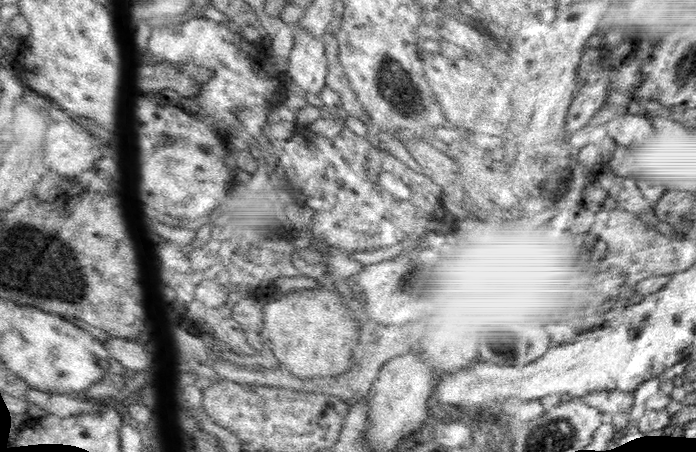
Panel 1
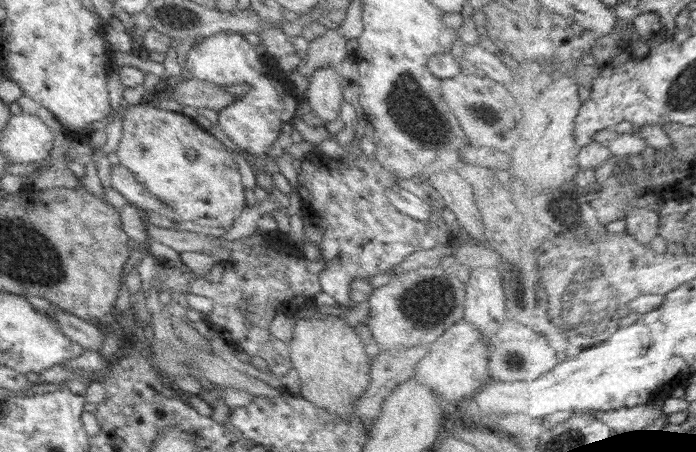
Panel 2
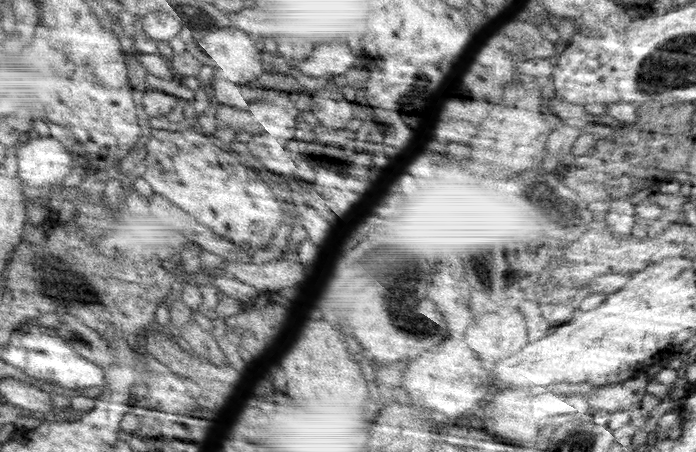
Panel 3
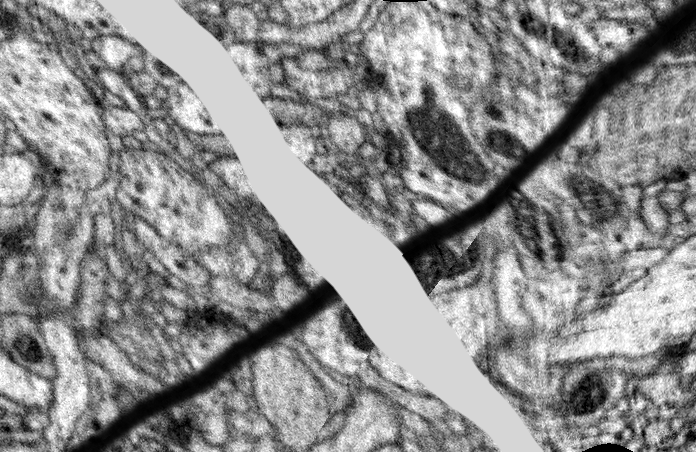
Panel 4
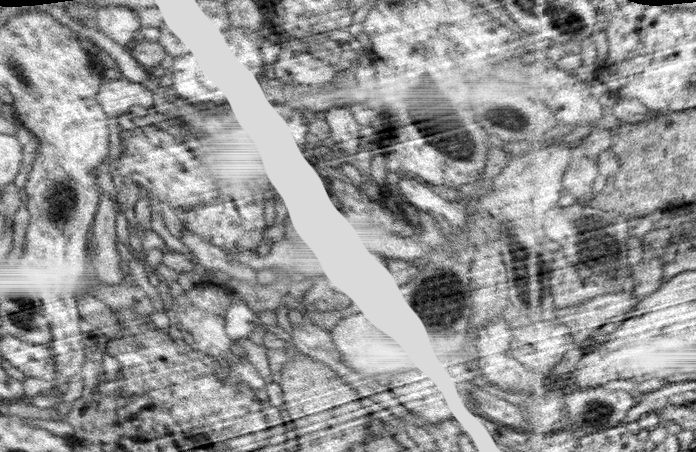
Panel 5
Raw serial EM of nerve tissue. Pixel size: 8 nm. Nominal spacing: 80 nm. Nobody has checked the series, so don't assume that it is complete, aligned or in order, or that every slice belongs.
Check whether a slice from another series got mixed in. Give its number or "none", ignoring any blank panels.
none

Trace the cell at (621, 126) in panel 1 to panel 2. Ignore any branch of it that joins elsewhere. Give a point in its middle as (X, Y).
(623, 146)

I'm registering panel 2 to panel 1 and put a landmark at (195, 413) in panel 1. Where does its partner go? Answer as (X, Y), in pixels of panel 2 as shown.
(228, 429)

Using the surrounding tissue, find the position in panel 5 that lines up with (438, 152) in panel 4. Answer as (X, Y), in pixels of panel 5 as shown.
(428, 131)

